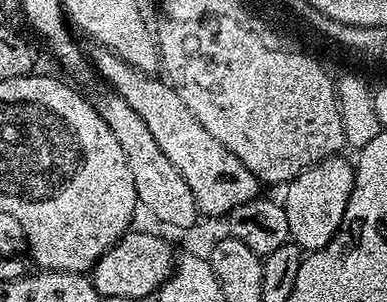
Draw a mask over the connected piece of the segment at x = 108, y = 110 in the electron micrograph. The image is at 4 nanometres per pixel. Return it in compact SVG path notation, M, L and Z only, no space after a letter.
M116 95L99 98L95 101L95 108L119 141L132 182L135 183L136 209L132 228L138 233L155 234L166 239L174 239L191 228L199 219L193 193L177 168L165 157L151 131L147 131L141 117Z

